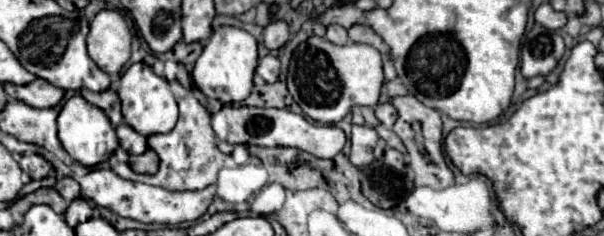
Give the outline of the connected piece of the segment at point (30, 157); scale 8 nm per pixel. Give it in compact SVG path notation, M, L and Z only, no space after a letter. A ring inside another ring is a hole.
M23 154L19 158L21 170L29 174L33 180L41 180L51 172L51 164L41 154Z

